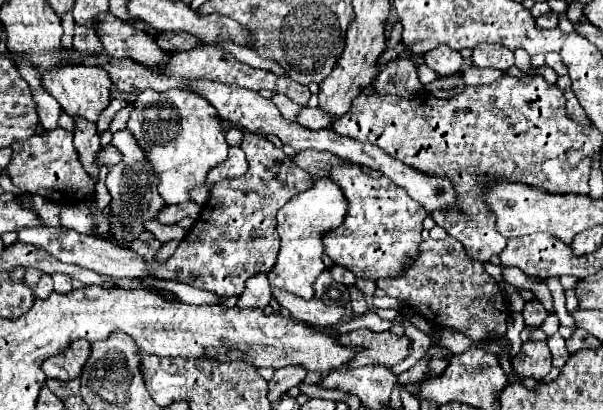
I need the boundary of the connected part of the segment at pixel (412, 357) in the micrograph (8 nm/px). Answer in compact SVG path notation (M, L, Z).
M404 320L403 326L405 334L413 342L410 347L410 350L412 351L410 351L408 357L406 357L402 363L391 368L391 371L396 375L401 374L414 366L420 359L422 359L422 357L424 357L424 355L426 355L428 349L432 345L432 341L428 335L414 327L409 320Z

